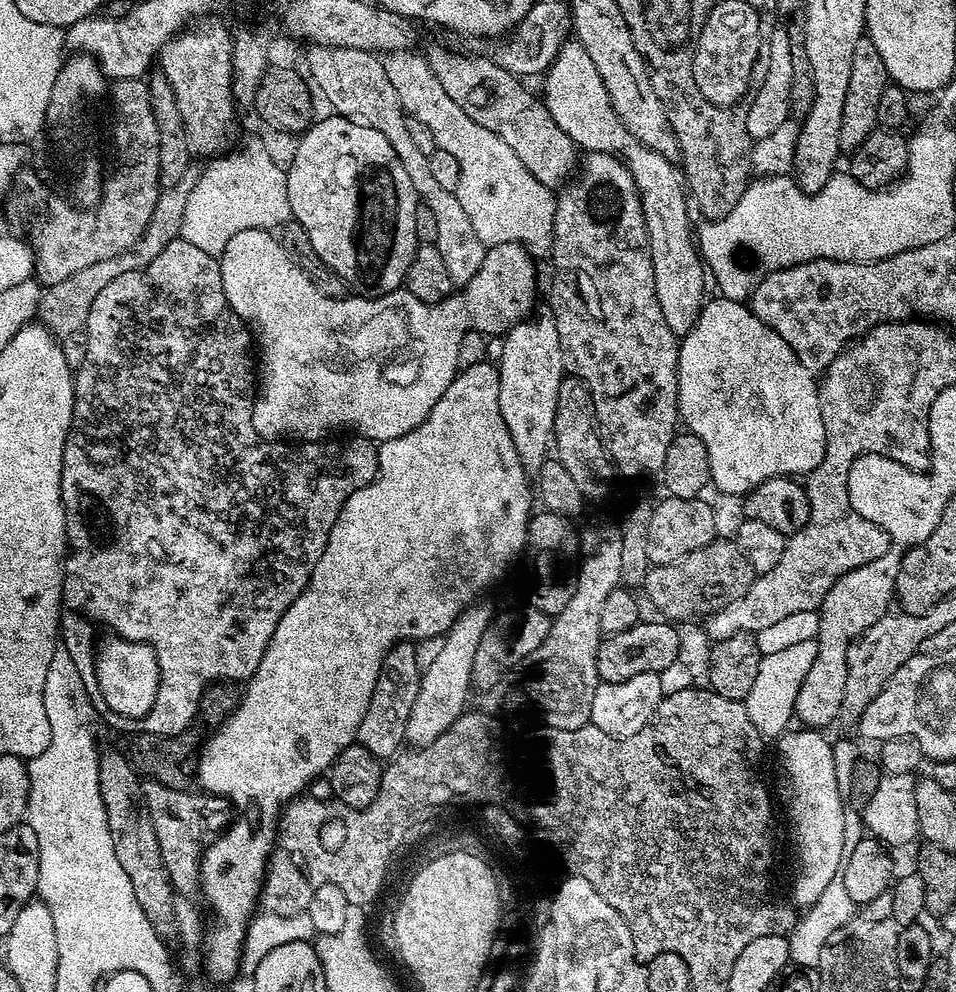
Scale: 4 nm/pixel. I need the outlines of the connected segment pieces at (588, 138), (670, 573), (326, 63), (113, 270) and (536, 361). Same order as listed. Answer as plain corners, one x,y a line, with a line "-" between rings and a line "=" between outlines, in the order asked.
579,42
561,46
556,61
549,66
543,80
544,105
550,110
550,118
562,126
566,135
587,153
608,152
620,157
630,170
642,202
648,235
646,247
654,266
654,290
662,318
666,318
666,326
670,326
675,336
685,336
694,326
706,300
706,265
694,239
694,224
692,228
688,221
690,200
677,165
669,157
650,150
641,140
630,135
626,126
622,126
618,114
614,114
610,94
606,94
606,86
602,86
602,78
594,62
590,62
590,54
586,54
=
717,538
698,550
690,550
690,554
686,554
686,558
678,558
678,562
650,567
642,592
648,595
649,602
661,612
657,613
665,621
699,621
742,598
746,590
750,590
757,575
735,539
=
313,44
307,49
308,72
311,83
328,99
328,104
337,116
344,116
350,122
358,122
358,126
370,126
370,130
378,130
390,146
394,146
394,154
398,162
406,170
411,184
414,185
419,203
430,206
436,220
438,238
435,246
438,254
442,254
442,263
446,265
446,274
450,274
453,285
463,286
478,274
478,266
482,266
482,258
486,245
478,234
474,234
474,226
470,226
470,218
466,210
462,210
462,202
458,202
455,192
445,190
434,179
430,170
428,156
418,150
414,137
406,127
406,113
398,102
398,94
386,75
383,59
375,52
354,50
353,48
332,48
328,44
=
189,166
186,174
182,174
182,178
174,182
174,186
161,191
142,238
128,252
106,258
102,262
94,262
94,266
86,266
86,270
78,270
78,274
70,274
70,278
62,278
62,282
47,285
41,291
36,310
39,323
60,344
62,354
73,370
80,368
86,358
88,315
90,306
94,306
94,298
98,298
98,293
108,283
114,282
114,278
119,278
121,274
130,274
130,270
142,270
142,266
150,266
150,262
154,262
154,258
158,258
158,254
162,254
162,250
166,250
166,246
170,246
170,242
179,237
182,214
186,212
186,198
198,182
200,173
199,167
=
551,314
534,316
521,320
504,333
504,345
500,348
498,359
499,410
519,461
530,476
539,475
548,458
554,440
552,432
558,390
566,375
554,318

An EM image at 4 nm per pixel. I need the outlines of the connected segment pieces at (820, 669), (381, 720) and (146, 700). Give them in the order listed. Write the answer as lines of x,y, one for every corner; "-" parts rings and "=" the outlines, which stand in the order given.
889,550
882,554
880,560
866,562
866,566
858,566
858,570
850,570
830,586
822,606
818,609
818,619
820,621
820,633
816,635
816,645
818,646
818,658
814,658
814,666
810,666
810,674
806,674
806,679
802,681
802,690
798,690
798,702
796,703
795,719
801,720
803,727
808,730
824,730
827,724
837,723
842,706
842,694
846,694
846,666
848,665
848,645
856,637
860,636
874,622
878,622
883,616
889,615
893,607
896,595
896,579
900,569
901,553
896,550
=
415,643
393,644
392,649
380,664
380,673
374,682
374,690
370,694
370,706
366,706
366,714
362,714
362,722
356,731
355,743
361,744
367,752
378,758
391,758
401,751
405,743
404,731
407,718
418,693
421,671
416,662
=
111,635
98,648
94,662
96,686
105,706
118,718
133,722
144,718
153,708
157,688
160,685
160,671
157,658
148,644
122,639

